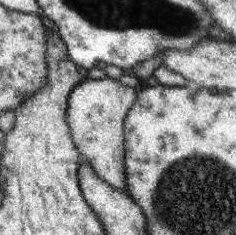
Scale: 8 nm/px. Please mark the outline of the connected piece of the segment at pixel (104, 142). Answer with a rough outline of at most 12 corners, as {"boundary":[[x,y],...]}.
{"boundary":[[86,79],[70,93],[82,158],[127,192],[124,121],[139,88]]}

